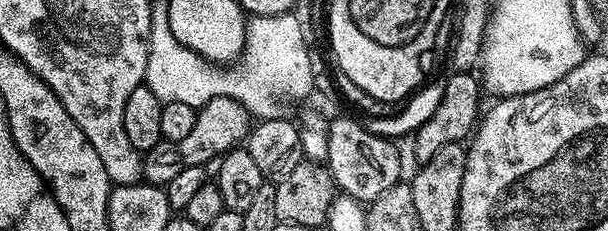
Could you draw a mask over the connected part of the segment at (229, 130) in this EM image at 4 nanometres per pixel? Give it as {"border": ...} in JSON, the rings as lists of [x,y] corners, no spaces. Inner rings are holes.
{"border":[[[226,97],[211,99],[211,103],[198,108],[195,127],[184,139],[178,141],[163,139],[149,150],[143,160],[141,176],[148,184],[167,186],[171,183],[171,179],[175,179],[175,175],[179,175],[179,171],[187,167],[205,165],[215,155],[226,154],[230,149],[240,146],[248,138],[250,128],[251,114],[238,101]]]}

